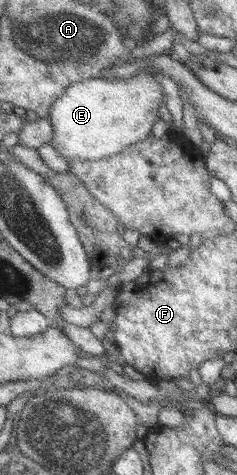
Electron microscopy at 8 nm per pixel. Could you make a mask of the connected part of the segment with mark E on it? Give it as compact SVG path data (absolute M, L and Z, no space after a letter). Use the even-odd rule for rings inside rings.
M139 71L125 80L97 77L67 85L46 114L51 123L48 144L65 162L93 162L119 154L124 147L141 141L159 119L157 109L163 103L156 80L149 73Z

